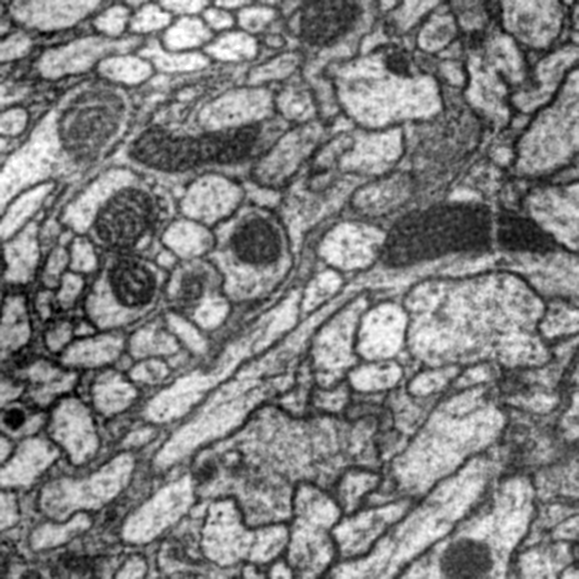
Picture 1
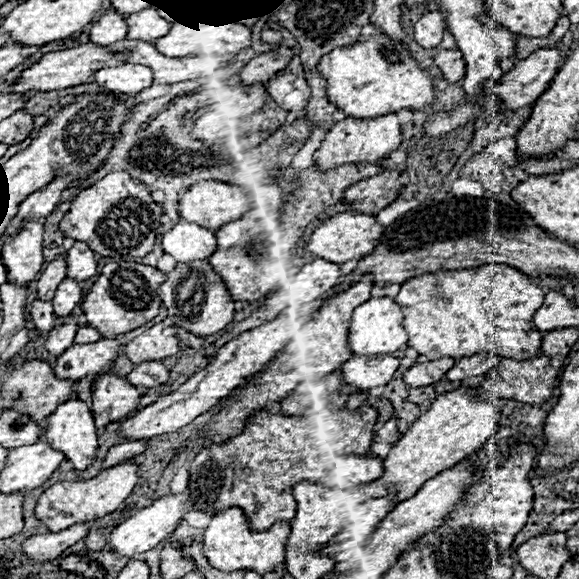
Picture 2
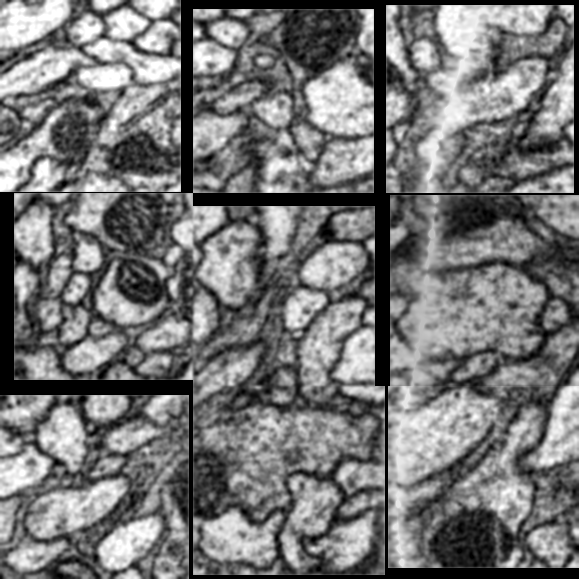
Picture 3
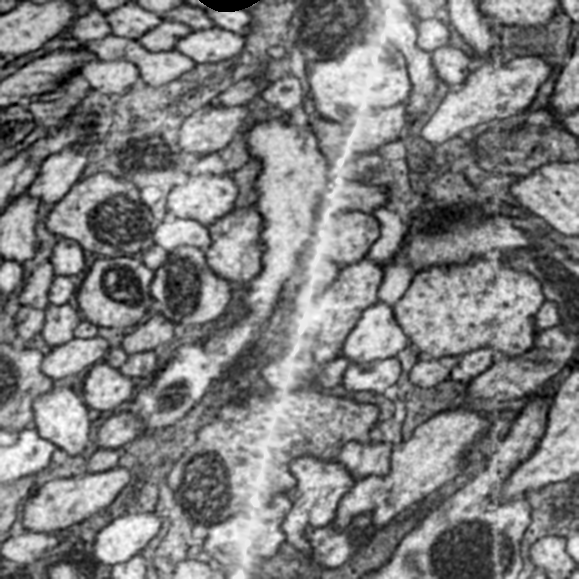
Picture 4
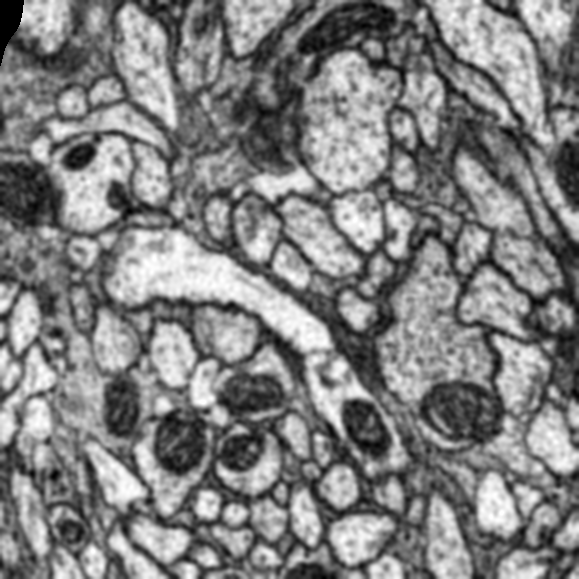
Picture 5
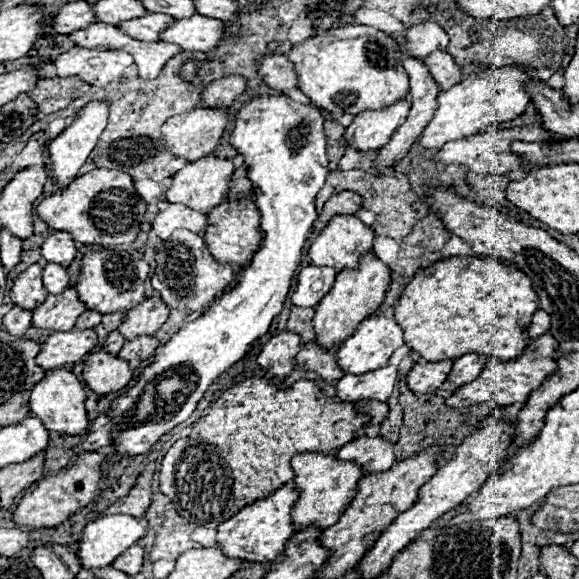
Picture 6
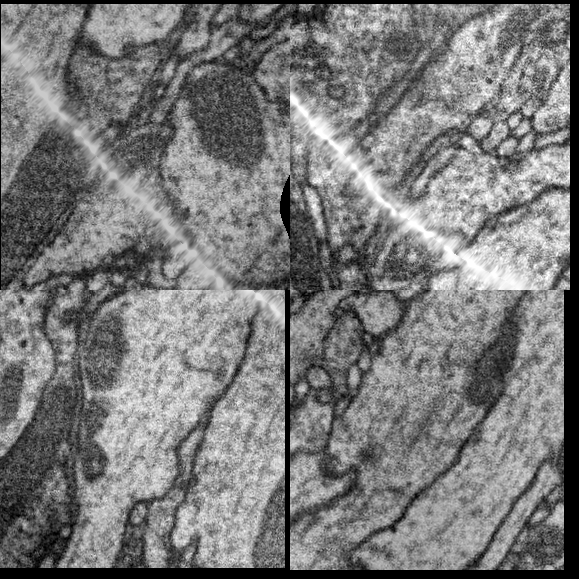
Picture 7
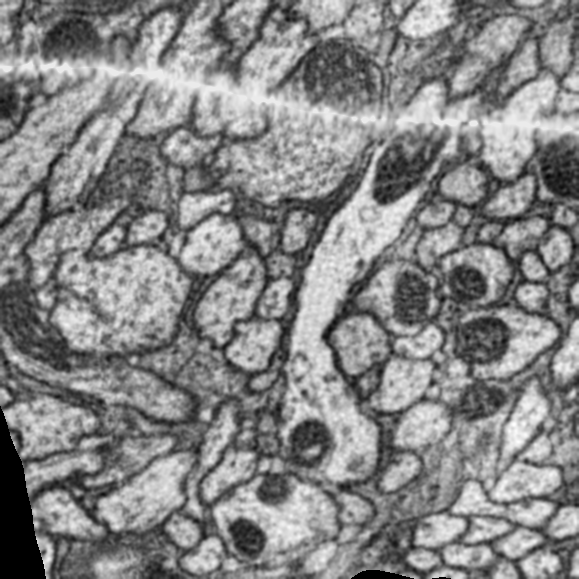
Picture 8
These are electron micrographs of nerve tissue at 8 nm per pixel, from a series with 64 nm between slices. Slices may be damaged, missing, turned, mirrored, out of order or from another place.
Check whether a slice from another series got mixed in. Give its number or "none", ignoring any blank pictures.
7

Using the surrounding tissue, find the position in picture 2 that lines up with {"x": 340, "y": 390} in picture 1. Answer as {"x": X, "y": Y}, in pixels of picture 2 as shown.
{"x": 337, "y": 383}

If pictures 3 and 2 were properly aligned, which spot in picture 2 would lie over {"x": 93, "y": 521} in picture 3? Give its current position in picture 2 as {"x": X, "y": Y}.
{"x": 100, "y": 513}

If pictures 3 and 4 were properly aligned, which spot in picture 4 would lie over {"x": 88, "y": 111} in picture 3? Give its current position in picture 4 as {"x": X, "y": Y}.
{"x": 100, "y": 111}

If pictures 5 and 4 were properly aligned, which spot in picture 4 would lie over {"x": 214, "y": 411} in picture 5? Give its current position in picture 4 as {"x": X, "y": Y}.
{"x": 153, "y": 247}

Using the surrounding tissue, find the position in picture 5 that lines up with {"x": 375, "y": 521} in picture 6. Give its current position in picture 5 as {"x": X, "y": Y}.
{"x": 533, "y": 252}

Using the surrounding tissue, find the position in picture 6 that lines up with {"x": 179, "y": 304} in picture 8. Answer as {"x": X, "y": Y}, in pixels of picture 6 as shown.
{"x": 407, "y": 294}

